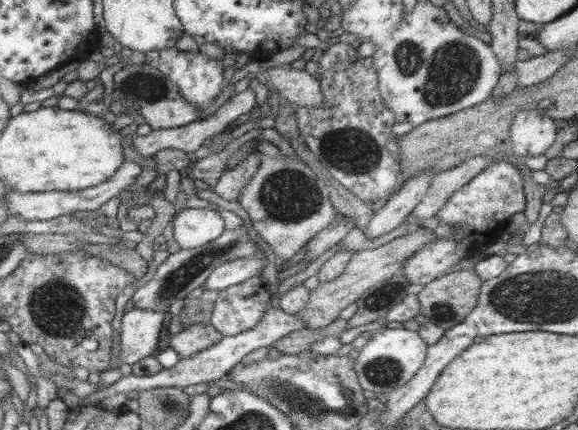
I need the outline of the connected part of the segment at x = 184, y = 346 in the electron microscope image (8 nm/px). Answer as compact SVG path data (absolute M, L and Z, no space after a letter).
M211 323L207 325L193 324L177 335L171 335L170 347L175 349L182 359L186 359L193 353L212 347L221 338L221 332L217 331Z

